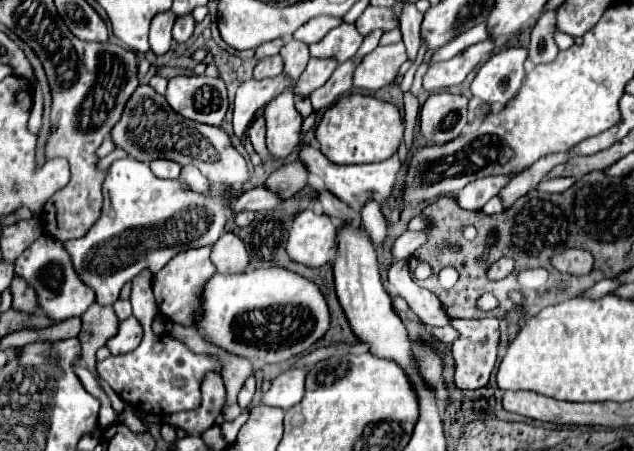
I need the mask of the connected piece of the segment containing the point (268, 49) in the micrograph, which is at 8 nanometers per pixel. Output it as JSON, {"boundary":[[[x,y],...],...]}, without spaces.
{"boundary":[[[276,39],[276,41],[268,41],[268,43],[260,45],[260,47],[258,47],[256,51],[254,51],[254,55],[256,55],[256,59],[264,59],[264,57],[272,57],[272,55],[278,55],[282,47],[284,47],[284,39]]]}

